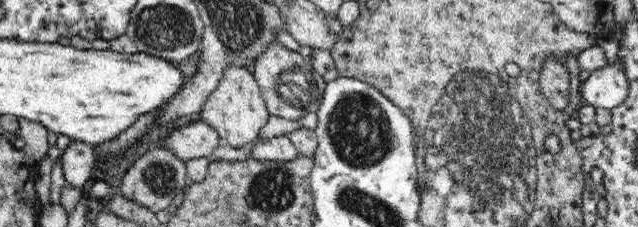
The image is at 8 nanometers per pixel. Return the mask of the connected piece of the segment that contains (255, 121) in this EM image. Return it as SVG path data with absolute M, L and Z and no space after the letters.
M228 68L226 73L223 74L220 84L202 105L202 110L197 115L197 118L201 119L205 124L212 126L224 144L228 143L232 148L244 148L244 146L250 147L250 144L260 138L261 130L267 125L270 115L261 88L256 82L251 69Z

